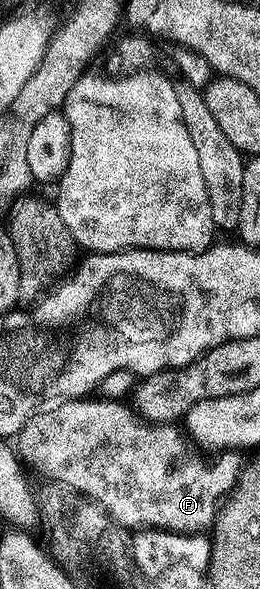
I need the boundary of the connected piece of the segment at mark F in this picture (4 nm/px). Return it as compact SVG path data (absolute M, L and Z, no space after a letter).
M79 398L55 404L58 412L53 412L50 406L43 408L46 416L41 416L39 411L33 413L16 437L19 461L32 473L35 468L42 468L42 452L50 452L50 456L46 456L46 468L50 468L50 478L58 476L54 483L61 485L64 480L70 480L70 490L95 500L115 525L123 524L129 530L205 533L214 523L220 501L237 483L242 468L239 453L223 451L215 464L201 464L186 449L187 437L181 431L178 433L173 423L149 423L141 419L133 407L124 405L117 400Z

